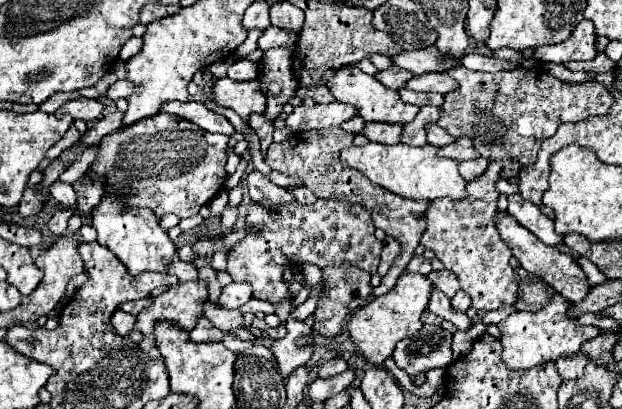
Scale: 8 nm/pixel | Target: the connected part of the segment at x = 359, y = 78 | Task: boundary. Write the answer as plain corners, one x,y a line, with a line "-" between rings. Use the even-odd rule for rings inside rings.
347,66
347,68
339,70
337,76
327,82
327,88
331,90
331,94
335,96
337,102
355,106
355,108
357,108
357,114
359,114
365,122
407,124
407,122
411,122
411,120
417,116
417,112
419,112
417,106
401,102
401,98
399,98
399,94
397,94
395,90
385,88
379,80
375,80
373,76
361,72
359,68
353,68
353,66

